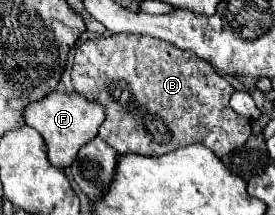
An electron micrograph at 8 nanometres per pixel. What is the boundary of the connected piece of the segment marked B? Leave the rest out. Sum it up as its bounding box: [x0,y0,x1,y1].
[72,34,252,158]

